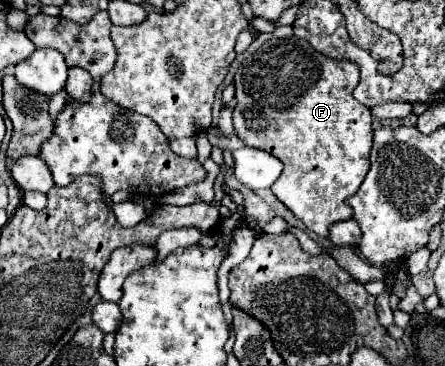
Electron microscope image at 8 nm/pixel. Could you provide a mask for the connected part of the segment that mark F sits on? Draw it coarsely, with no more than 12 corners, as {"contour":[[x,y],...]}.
{"contour":[[270,39],[234,75],[236,135],[316,235],[370,169],[358,65]]}

